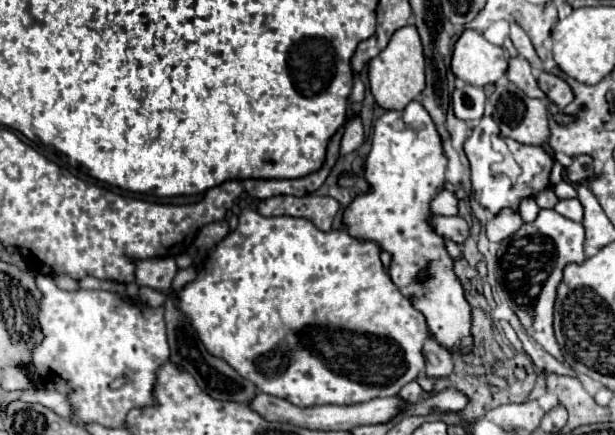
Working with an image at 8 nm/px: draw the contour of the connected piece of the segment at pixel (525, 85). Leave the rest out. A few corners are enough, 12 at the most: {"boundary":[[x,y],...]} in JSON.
{"boundary":[[523,57],[509,59],[509,77],[527,97],[547,101]]}

